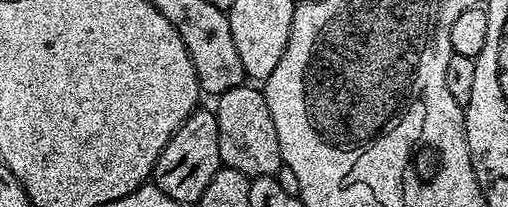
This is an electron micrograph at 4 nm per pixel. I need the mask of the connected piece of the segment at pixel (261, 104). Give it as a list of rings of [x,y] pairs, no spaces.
[[[250,85],[229,88],[218,95],[216,102],[219,103],[214,103],[219,133],[219,160],[226,169],[246,174],[250,179],[275,176],[284,166],[277,128],[273,128],[273,116],[262,89],[254,90]]]

